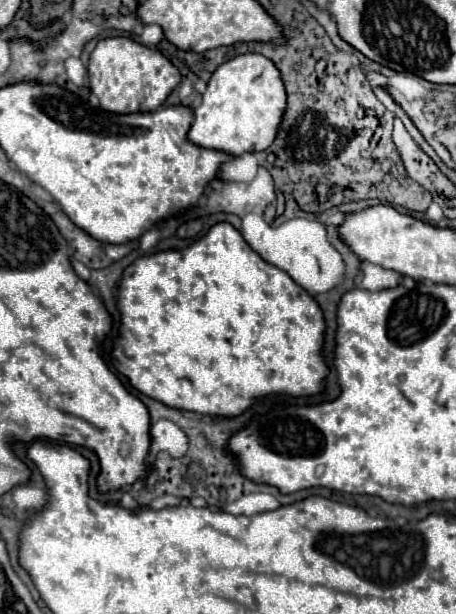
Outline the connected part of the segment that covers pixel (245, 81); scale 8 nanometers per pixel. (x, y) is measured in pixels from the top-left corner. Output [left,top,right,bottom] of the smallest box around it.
[188,54,286,156]

